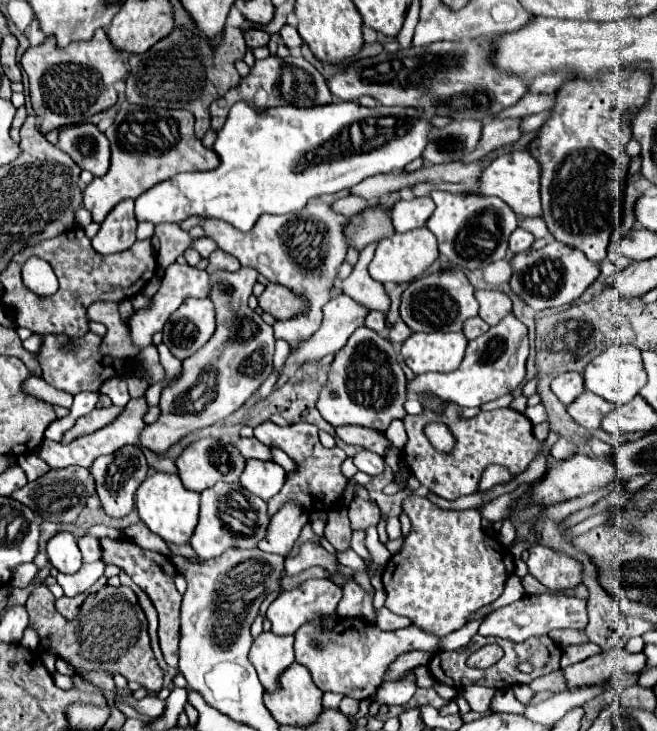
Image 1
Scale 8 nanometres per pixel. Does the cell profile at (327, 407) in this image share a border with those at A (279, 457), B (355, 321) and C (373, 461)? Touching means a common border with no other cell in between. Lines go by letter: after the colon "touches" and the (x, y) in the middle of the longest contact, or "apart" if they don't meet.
A: apart
B: touches (349, 337)
C: apart

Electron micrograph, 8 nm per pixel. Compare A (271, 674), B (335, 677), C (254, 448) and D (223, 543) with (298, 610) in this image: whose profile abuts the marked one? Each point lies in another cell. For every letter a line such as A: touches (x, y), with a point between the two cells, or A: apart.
A: touches (282, 635)
B: touches (307, 621)
C: apart
D: apart

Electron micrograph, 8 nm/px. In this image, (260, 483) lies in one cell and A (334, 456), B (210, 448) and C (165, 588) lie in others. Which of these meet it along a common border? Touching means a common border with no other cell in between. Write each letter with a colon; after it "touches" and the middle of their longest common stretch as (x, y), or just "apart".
A: touches (279, 491)
B: touches (243, 470)
C: apart

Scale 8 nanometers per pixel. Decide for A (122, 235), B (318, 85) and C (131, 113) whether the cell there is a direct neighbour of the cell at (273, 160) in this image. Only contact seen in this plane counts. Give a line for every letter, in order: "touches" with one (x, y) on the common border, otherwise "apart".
A: touches (133, 211)
B: touches (303, 107)
C: touches (184, 172)

